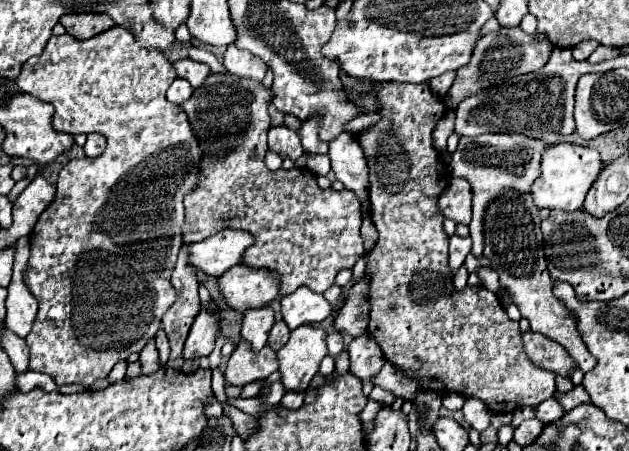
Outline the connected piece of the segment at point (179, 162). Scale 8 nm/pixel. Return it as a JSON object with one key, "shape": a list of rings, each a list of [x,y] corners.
{"shape":[[[114,25],[112,29],[100,33],[92,39],[86,39],[86,41],[78,41],[68,33],[64,33],[60,37],[52,37],[40,55],[30,57],[22,65],[22,73],[16,79],[18,87],[24,93],[30,93],[36,99],[54,105],[54,109],[56,109],[54,129],[56,131],[70,133],[73,136],[102,133],[102,135],[106,135],[106,141],[108,141],[108,147],[102,153],[102,157],[96,157],[96,159],[86,157],[86,159],[70,161],[58,173],[56,195],[54,195],[52,203],[42,211],[42,215],[36,221],[34,231],[30,233],[30,261],[28,261],[28,271],[26,271],[26,283],[28,283],[28,289],[32,291],[32,295],[38,299],[38,317],[32,325],[32,331],[26,337],[26,343],[30,347],[28,369],[50,375],[58,387],[62,387],[62,385],[86,385],[88,387],[96,379],[108,377],[108,373],[112,371],[112,367],[118,361],[128,359],[130,353],[140,353],[146,347],[146,343],[156,337],[156,331],[162,327],[162,315],[172,307],[172,301],[176,301],[176,291],[172,289],[170,277],[172,277],[172,269],[176,265],[178,251],[182,247],[182,237],[180,237],[182,225],[184,225],[184,203],[182,201],[192,189],[196,189],[196,181],[200,175],[202,147],[200,147],[200,141],[196,141],[196,135],[192,133],[192,127],[190,127],[190,121],[188,121],[188,115],[184,113],[184,109],[166,101],[166,89],[170,87],[170,83],[174,79],[176,79],[174,65],[162,53],[148,51],[148,49],[140,47],[136,43],[136,39],[132,39],[132,35],[124,27],[118,27],[118,25]]]}

